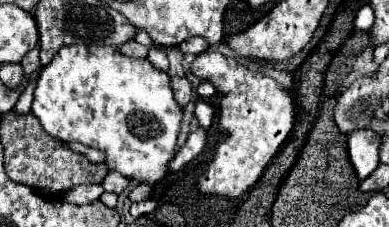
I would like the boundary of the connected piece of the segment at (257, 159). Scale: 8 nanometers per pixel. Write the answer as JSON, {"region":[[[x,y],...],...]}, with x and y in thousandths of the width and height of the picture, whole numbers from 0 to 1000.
{"region":[[[517,229],[491,273],[491,326],[532,352],[568,414],[558,467],[558,573],[568,590],[548,705],[527,731],[506,784],[506,837],[517,855],[578,863],[589,881],[620,872],[681,758],[686,722],[722,661],[758,555],[763,449],[753,405],[733,396],[697,335],[640,308],[604,256],[568,229]]]}

